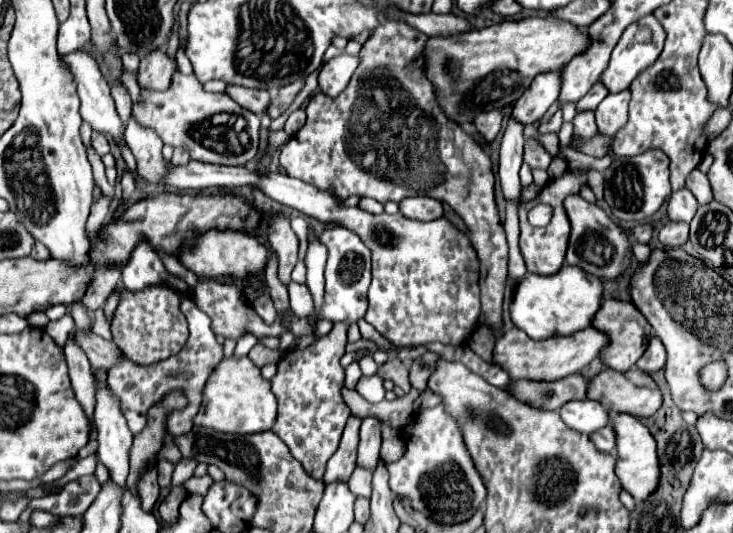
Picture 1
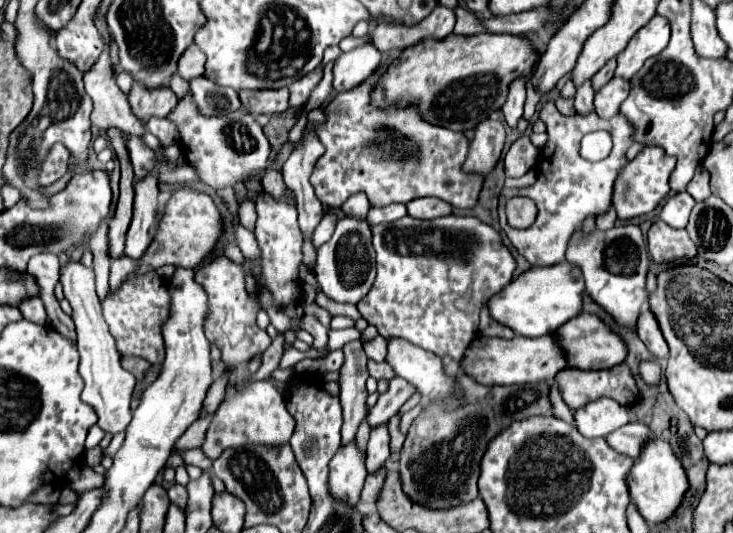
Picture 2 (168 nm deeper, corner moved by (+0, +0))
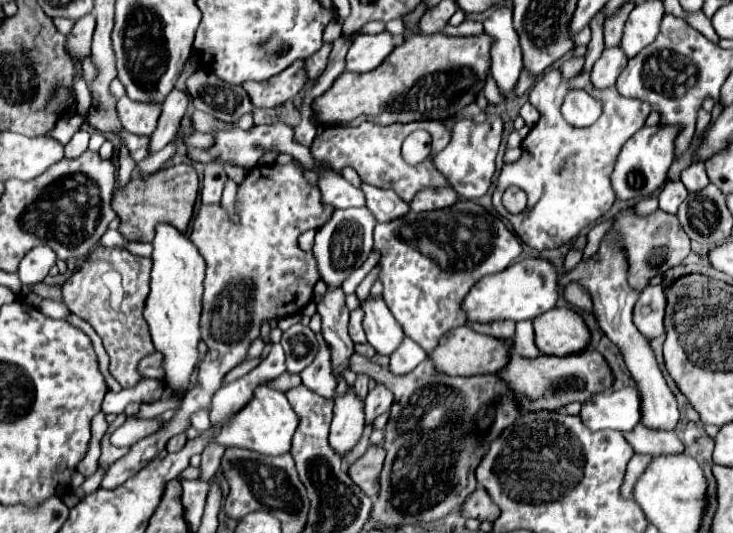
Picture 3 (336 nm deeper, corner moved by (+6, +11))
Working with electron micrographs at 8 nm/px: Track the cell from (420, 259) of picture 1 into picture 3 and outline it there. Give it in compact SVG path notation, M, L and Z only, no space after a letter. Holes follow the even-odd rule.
M460 201L452 207L428 213L410 211L406 217L394 219L390 223L378 223L374 229L374 247L382 253L380 281L384 283L386 305L394 319L402 325L404 333L412 337L422 349L426 349L426 353L438 345L444 333L466 323L460 303L472 285L484 275L504 271L522 253L520 239L502 223L502 219L474 201Z

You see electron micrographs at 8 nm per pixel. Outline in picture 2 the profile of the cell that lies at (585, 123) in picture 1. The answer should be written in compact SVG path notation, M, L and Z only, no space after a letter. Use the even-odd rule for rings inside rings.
M590 80L584 82L578 90L576 90L576 98L574 98L574 108L580 116L584 116L586 112L594 110L594 90L590 86Z

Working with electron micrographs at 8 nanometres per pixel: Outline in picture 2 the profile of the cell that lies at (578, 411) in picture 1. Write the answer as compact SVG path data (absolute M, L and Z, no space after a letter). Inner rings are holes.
M598 398L578 410L574 410L574 422L582 436L598 438L614 432L630 422L630 410L616 400Z

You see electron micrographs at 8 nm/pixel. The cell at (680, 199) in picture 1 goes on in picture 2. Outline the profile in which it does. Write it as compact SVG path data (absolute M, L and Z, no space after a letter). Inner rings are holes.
M688 192L674 194L672 198L666 200L666 204L664 204L662 212L660 212L660 218L672 228L686 228L688 216L690 216L694 204L696 202Z

